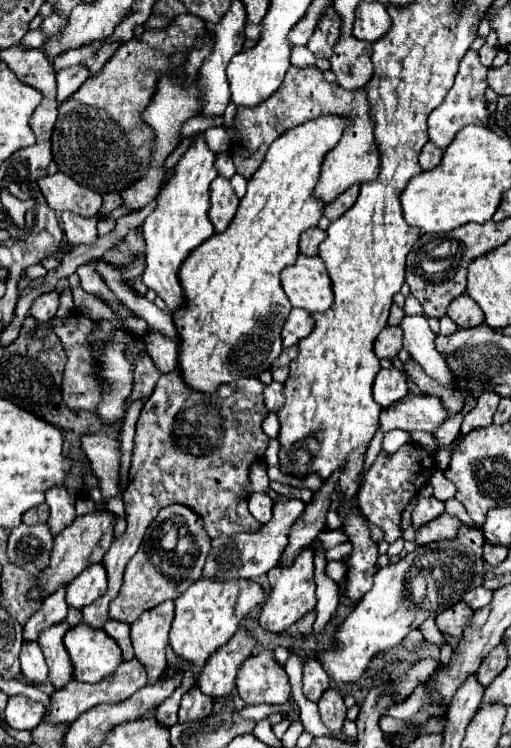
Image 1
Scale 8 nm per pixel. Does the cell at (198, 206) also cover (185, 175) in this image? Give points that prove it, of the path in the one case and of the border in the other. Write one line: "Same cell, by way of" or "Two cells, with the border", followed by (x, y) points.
Same cell, by way of (188, 205)

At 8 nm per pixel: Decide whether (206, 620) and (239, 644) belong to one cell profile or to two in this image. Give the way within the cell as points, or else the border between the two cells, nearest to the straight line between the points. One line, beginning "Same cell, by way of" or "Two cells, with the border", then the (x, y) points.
Two cells, with the border (197, 684), (197, 678), (208, 657), (218, 647), (225, 645), (234, 636), (234, 633), (241, 628)

